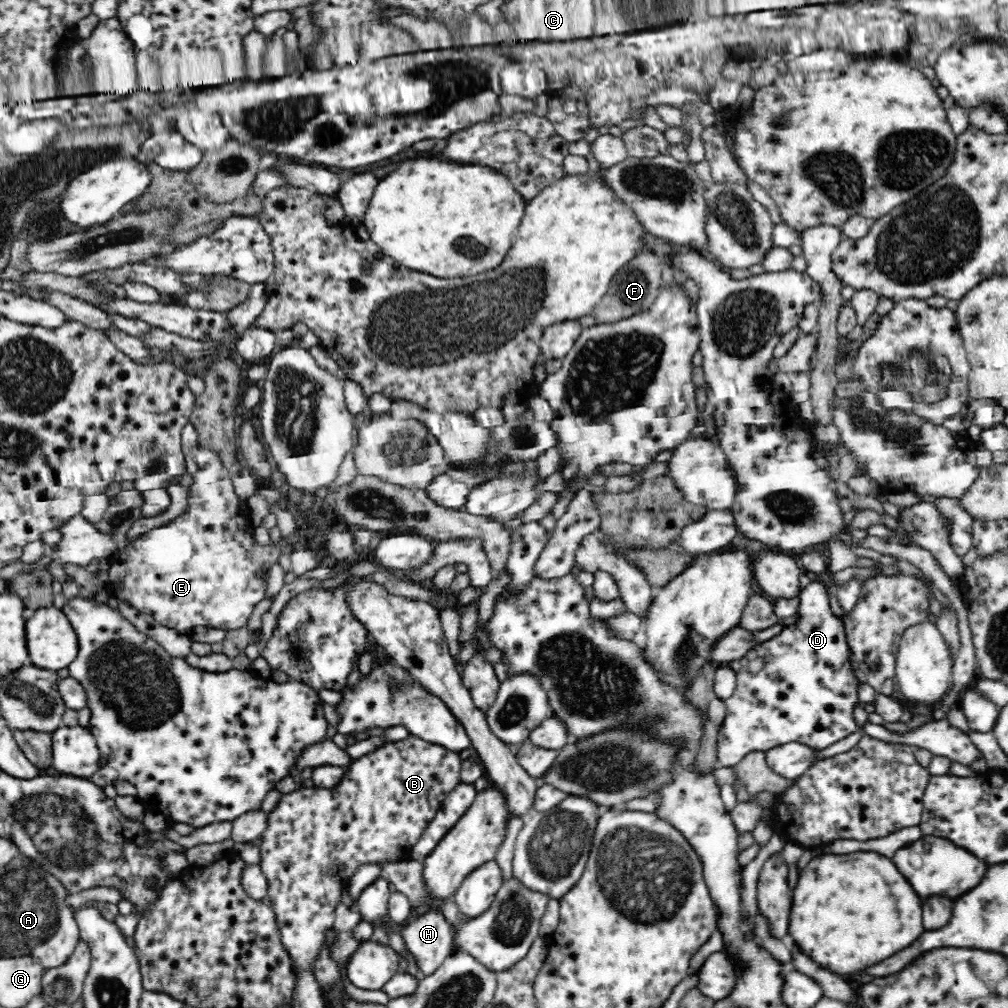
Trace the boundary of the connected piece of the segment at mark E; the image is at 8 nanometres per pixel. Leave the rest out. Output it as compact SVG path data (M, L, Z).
M198 444L194 446L194 450L191 450L191 452L182 451L182 453L183 460L185 461L185 470L193 476L193 484L188 488L188 508L186 508L186 512L178 516L170 525L151 528L145 533L138 533L124 548L112 553L106 558L109 564L104 574L107 578L107 589L110 591L111 596L119 602L124 602L124 604L128 604L130 608L136 608L138 612L152 616L152 618L162 624L162 626L174 628L174 630L183 634L187 634L188 631L194 629L195 626L206 626L213 630L217 628L223 628L226 631L236 630L237 628L247 626L253 610L264 596L266 580L257 578L257 570L260 567L266 567L266 569L270 570L272 563L278 558L278 544L276 547L262 547L254 543L252 530L246 530L248 520L246 520L244 506L239 500L239 497L234 495L228 469L223 465L223 462L215 451L204 448Z

